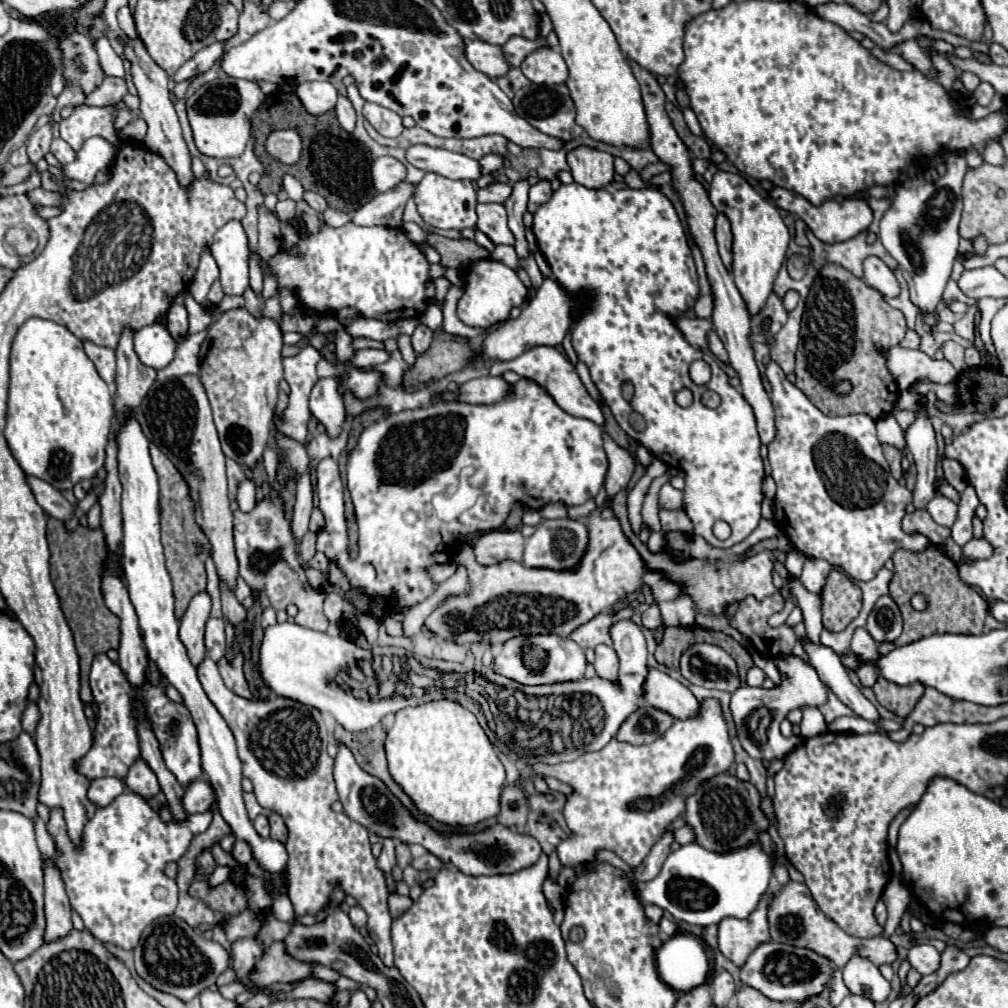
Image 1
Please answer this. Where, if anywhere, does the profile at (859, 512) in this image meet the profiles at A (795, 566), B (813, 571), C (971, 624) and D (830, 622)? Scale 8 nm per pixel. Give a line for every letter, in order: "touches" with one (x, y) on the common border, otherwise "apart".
A: touches (801, 552)
B: touches (822, 560)
C: touches (910, 549)
D: touches (845, 573)

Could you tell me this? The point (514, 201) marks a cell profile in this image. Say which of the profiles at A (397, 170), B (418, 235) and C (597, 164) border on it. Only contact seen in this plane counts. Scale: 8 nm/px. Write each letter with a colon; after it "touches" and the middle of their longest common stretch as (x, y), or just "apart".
A: apart
B: apart
C: apart

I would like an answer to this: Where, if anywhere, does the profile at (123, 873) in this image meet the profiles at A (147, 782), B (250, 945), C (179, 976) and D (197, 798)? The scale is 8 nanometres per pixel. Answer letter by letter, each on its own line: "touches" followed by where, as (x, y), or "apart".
A: touches (136, 793)
B: apart
C: touches (147, 926)
D: touches (200, 813)

